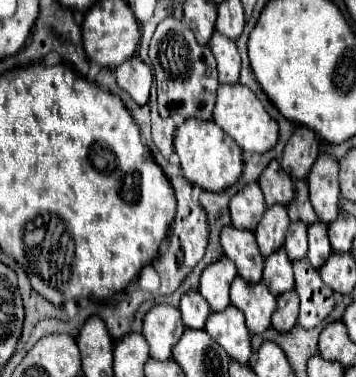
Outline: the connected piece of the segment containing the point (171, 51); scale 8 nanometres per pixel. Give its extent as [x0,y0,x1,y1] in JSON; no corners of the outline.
[149,17,219,125]

